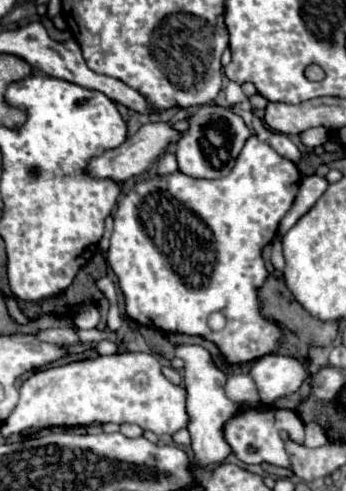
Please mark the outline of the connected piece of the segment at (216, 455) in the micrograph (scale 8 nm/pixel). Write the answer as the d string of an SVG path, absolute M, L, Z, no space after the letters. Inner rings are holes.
M177 346L175 354L185 360L185 390L187 390L187 416L189 424L187 430L191 434L191 446L195 452L195 464L197 466L207 466L207 464L221 464L227 454L231 452L229 444L223 438L223 424L227 418L231 418L237 410L239 404L231 402L225 392L225 380L227 376L211 362L211 354L201 348L201 346Z

